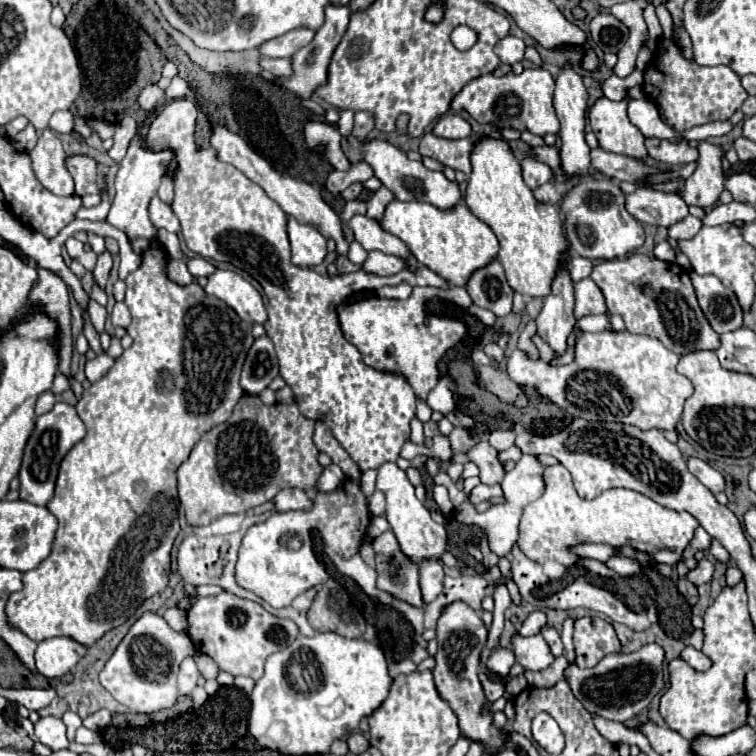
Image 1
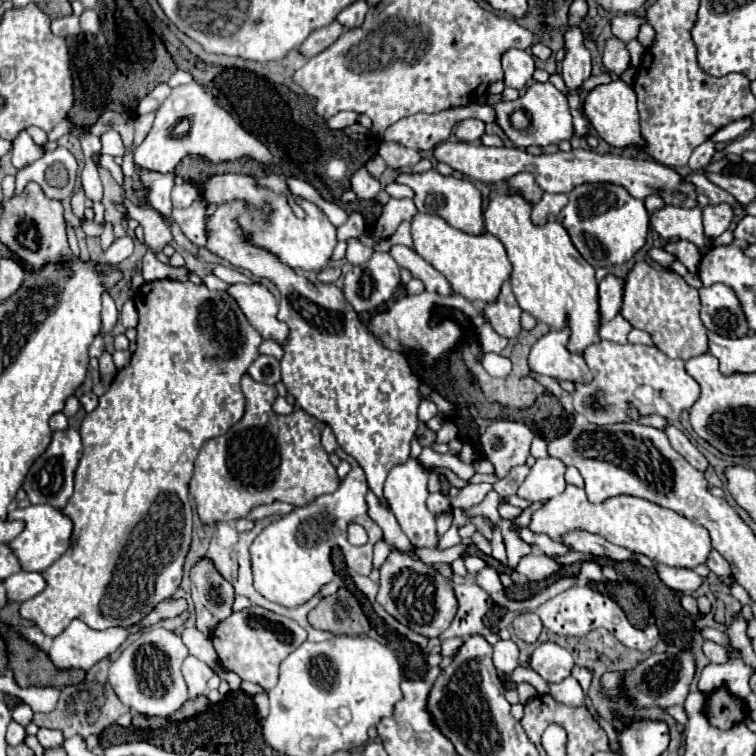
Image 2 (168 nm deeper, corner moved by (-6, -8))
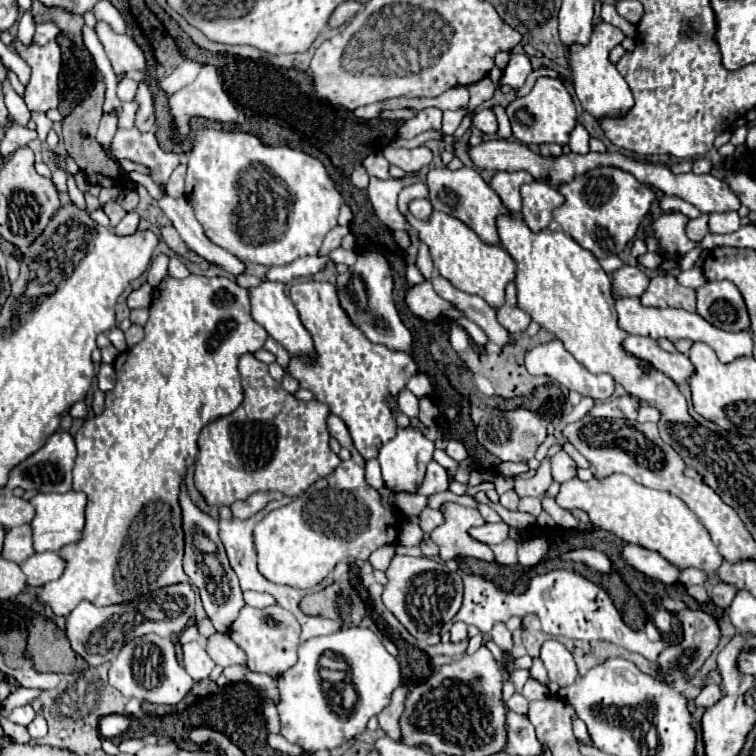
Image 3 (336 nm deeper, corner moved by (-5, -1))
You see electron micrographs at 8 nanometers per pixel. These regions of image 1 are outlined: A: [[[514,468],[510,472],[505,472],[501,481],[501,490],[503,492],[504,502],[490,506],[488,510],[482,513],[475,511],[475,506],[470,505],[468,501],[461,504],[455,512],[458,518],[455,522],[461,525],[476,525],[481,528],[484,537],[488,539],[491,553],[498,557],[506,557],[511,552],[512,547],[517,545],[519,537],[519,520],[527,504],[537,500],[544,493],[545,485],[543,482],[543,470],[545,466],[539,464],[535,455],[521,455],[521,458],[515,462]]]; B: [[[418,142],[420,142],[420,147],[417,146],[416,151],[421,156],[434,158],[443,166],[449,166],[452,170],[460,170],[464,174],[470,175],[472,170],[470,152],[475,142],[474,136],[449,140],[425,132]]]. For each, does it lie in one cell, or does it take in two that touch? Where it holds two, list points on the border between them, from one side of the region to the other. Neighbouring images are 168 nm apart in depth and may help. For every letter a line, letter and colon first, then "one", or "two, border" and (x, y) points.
A: one
B: one

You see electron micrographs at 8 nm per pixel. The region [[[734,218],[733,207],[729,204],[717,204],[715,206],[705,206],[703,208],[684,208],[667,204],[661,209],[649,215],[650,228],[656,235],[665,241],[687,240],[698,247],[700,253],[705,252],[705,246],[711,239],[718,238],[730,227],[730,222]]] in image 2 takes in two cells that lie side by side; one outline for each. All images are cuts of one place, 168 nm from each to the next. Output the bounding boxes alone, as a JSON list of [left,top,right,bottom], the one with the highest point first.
[[702,203,734,240],[649,204,710,253]]

